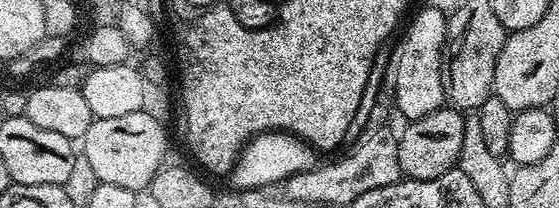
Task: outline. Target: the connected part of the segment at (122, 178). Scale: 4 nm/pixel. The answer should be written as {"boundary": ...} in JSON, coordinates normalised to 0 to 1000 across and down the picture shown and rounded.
{"boundary":[[[250,534],[222,548],[216,567],[179,567],[157,606],[157,644],[143,678],[143,731],[157,760],[172,856],[184,885],[222,894],[242,913],[267,909],[272,856],[299,784],[297,635],[292,582],[272,567],[265,543]]]}

